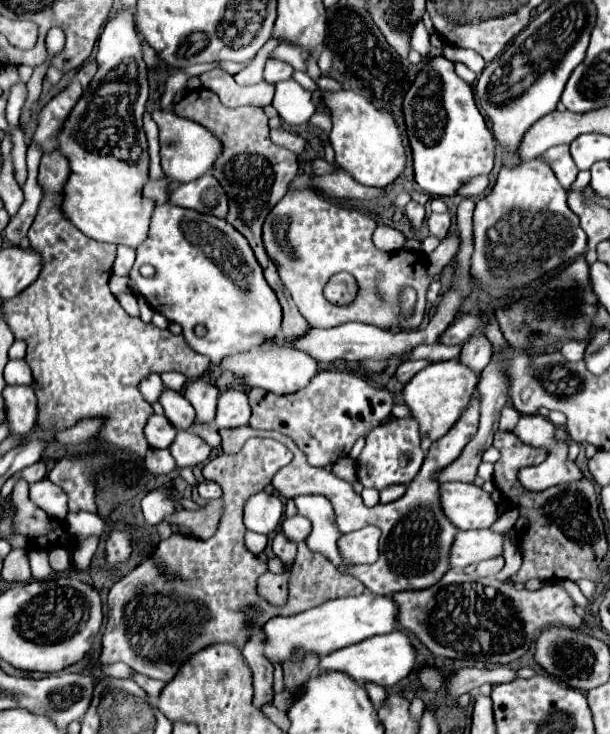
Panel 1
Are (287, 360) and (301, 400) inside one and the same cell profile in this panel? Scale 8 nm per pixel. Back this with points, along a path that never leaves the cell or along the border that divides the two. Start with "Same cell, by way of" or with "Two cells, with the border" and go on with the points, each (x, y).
Two cells, with the border (255, 387), (279, 396), (296, 393), (296, 391), (300, 391), (300, 389), (307, 387), (308, 383), (311, 383), (311, 380), (318, 374), (321, 366)

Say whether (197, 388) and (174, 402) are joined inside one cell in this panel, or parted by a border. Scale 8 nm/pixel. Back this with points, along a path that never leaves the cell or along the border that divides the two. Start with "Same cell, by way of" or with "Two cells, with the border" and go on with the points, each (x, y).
Two cells, with the border (182, 393), (184, 394), (184, 397), (190, 402), (190, 405), (194, 407), (194, 411), (196, 412), (196, 420)

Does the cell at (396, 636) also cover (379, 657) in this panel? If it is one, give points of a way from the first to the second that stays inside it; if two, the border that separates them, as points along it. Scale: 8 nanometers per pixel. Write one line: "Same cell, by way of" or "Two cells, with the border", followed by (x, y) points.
Same cell, by way of (376, 651)

